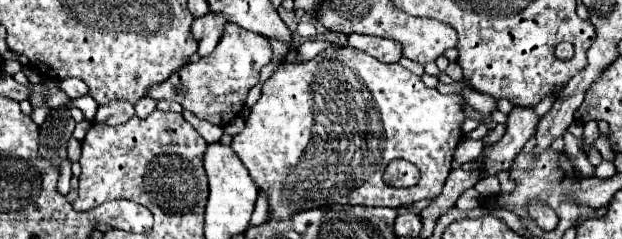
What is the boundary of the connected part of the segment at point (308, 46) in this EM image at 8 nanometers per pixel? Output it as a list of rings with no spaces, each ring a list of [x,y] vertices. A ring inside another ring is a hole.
[[[306,40],[298,46],[298,56],[300,60],[312,60],[314,56],[318,56],[318,52],[326,50],[326,48],[340,48],[338,44],[332,44],[332,42],[318,42],[318,40]]]

